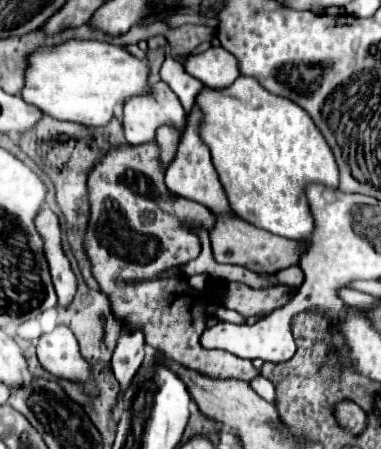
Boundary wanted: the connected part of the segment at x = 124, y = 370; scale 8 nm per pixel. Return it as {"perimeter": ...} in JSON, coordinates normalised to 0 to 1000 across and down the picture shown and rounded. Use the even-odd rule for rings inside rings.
{"perimeter":[[[320,742],[294,791],[294,822],[315,853],[315,880],[336,866],[352,831],[367,822],[378,800],[378,746],[373,742]]]}

